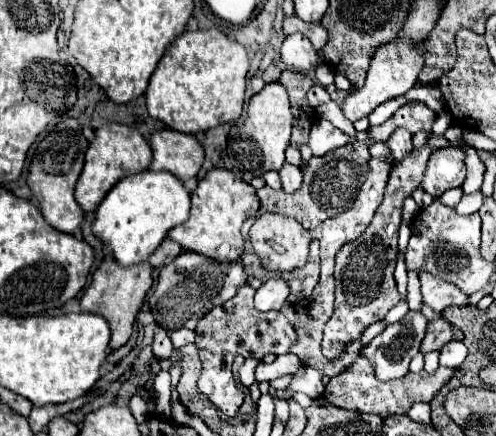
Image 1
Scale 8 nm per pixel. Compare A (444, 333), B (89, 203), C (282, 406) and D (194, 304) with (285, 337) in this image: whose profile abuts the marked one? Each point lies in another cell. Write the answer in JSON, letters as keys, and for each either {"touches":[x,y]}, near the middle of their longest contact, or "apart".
{"A":"apart","B":"apart","C":"apart","D":{"touches":[219,305]}}

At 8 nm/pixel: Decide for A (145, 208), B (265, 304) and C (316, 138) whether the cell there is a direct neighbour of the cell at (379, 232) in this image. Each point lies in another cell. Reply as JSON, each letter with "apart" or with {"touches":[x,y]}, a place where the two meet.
{"A":"apart","B":"apart","C":"apart"}

